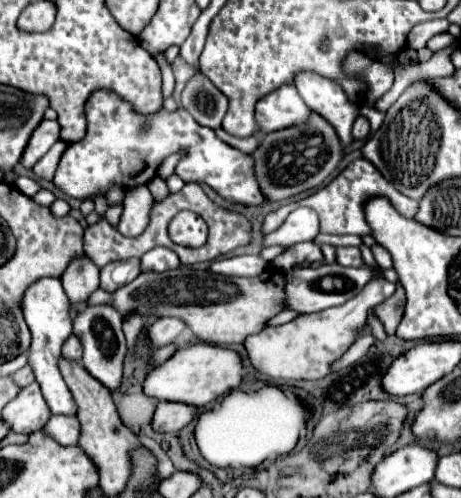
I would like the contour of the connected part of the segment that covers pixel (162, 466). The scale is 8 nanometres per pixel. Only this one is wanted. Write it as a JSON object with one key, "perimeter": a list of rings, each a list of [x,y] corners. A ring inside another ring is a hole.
{"perimeter":[[[138,436],[138,439],[141,441],[143,445],[145,445],[148,449],[151,449],[158,460],[159,474],[161,479],[169,478],[173,473],[176,472],[173,463],[168,458],[166,453],[162,450],[161,446],[154,441],[145,436]]]}

